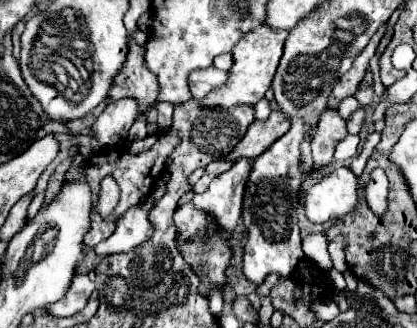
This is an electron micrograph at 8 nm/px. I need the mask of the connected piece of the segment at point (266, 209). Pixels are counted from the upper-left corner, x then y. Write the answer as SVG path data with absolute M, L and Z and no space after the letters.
M291 118L291 128L279 140L271 144L261 156L255 158L253 170L245 188L243 222L249 230L249 238L243 248L241 274L251 284L259 286L269 272L291 276L303 258L301 236L297 224L297 208L301 206L299 186L309 176L299 168L299 140L305 136L305 124L301 118Z

